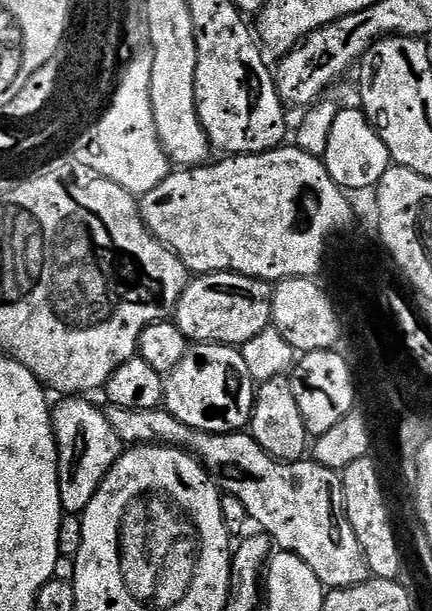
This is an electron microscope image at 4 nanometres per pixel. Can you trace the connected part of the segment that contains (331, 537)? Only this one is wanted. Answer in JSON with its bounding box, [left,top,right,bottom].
[106,405,370,587]

